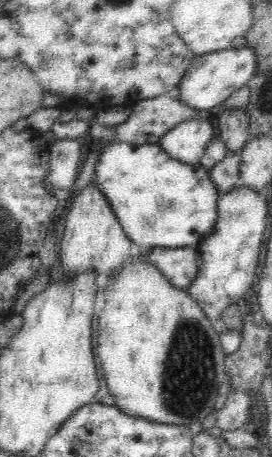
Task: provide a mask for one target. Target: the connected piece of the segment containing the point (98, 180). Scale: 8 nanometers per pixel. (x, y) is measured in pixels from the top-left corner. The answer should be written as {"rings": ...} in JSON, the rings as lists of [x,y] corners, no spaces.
{"rings":[[[108,143],[96,159],[91,183],[100,188],[125,235],[140,249],[197,247],[216,221],[219,195],[210,180],[210,174],[200,165],[193,166],[170,158],[157,143]]]}

